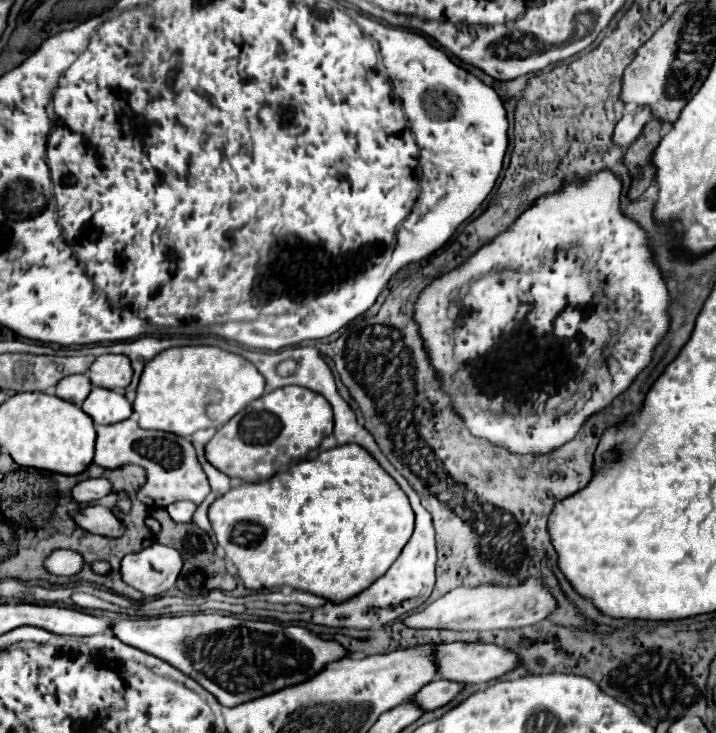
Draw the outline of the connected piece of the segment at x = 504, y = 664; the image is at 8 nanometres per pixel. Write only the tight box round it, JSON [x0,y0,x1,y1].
[434,642,516,684]

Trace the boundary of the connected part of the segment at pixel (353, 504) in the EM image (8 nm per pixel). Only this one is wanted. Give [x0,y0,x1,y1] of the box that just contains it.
[208,444,414,602]

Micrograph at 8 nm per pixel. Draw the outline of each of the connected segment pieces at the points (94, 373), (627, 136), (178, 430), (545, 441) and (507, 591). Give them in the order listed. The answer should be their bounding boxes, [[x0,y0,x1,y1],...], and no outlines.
[[90,354,132,392],[612,108,652,150],[134,346,264,436],[416,170,668,454],[402,578,556,630]]

